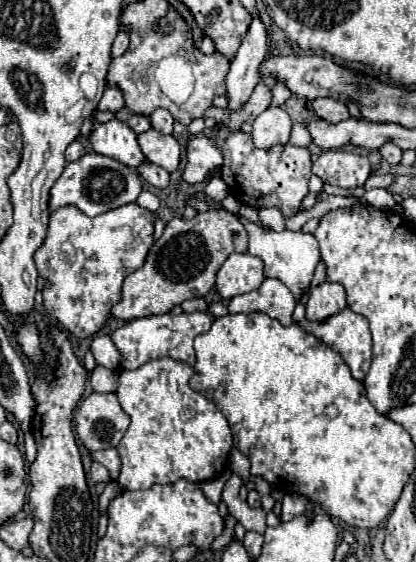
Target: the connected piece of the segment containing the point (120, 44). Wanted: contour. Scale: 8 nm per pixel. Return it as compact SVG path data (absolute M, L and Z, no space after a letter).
M121 29L121 31L117 33L117 37L115 37L115 41L113 41L111 57L119 57L119 55L123 55L125 49L127 49L127 45L129 45L129 37L127 37L127 33Z

